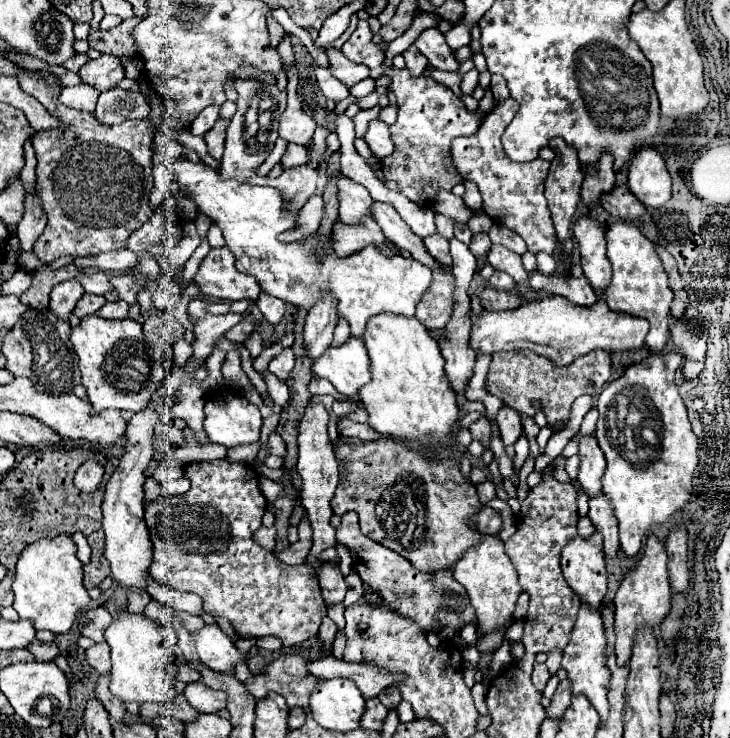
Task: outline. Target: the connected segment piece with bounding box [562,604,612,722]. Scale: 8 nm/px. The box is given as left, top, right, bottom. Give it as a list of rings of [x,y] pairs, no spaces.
[[[582,604],[578,618],[576,618],[576,626],[572,630],[572,638],[568,642],[568,646],[564,648],[564,658],[562,658],[562,666],[568,672],[568,678],[572,680],[572,694],[582,694],[590,700],[590,704],[596,708],[596,712],[600,714],[600,722],[604,722],[608,718],[608,688],[610,688],[610,670],[606,668],[606,636],[604,636],[604,626],[602,626],[602,618],[598,612],[592,612],[588,606]]]

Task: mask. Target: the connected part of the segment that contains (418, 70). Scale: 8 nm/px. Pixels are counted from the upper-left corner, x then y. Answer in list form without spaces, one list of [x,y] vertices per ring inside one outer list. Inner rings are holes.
[[[410,46],[408,50],[404,50],[402,56],[404,56],[406,68],[412,72],[412,76],[422,76],[422,70],[428,66],[426,56],[416,46]]]

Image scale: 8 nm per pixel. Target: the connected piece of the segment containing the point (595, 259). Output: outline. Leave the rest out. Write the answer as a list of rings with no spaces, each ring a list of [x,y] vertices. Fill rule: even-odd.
[[[580,218],[574,222],[574,238],[580,250],[580,264],[586,280],[592,284],[598,300],[604,300],[604,290],[610,284],[612,268],[606,258],[604,230],[592,218]]]

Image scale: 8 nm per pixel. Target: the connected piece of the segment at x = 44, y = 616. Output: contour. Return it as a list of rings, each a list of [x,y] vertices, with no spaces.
[[[58,534],[54,538],[40,538],[30,544],[18,558],[14,590],[14,610],[24,620],[32,620],[36,630],[50,630],[54,634],[70,632],[76,616],[92,602],[84,588],[82,562],[76,556],[72,536]]]

